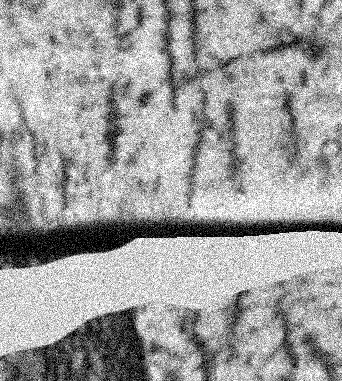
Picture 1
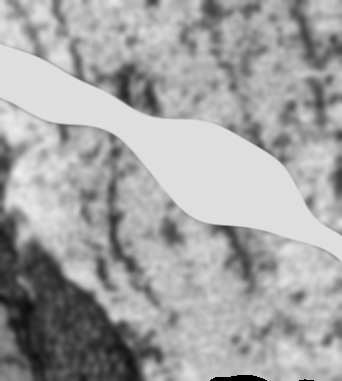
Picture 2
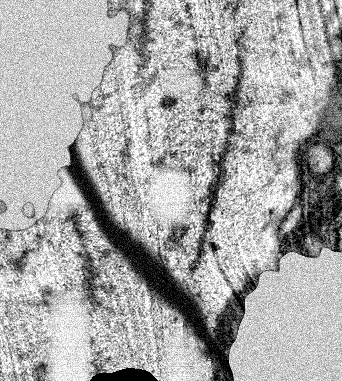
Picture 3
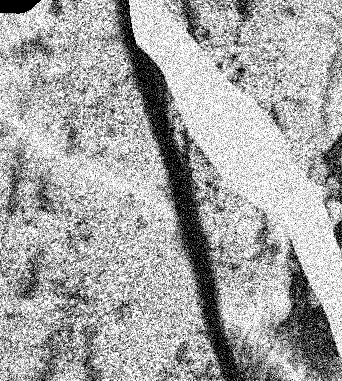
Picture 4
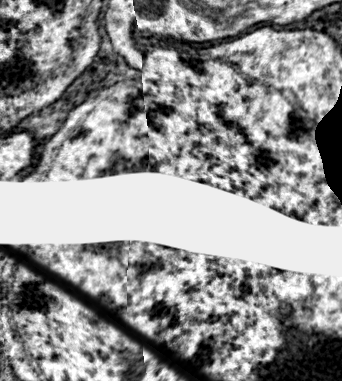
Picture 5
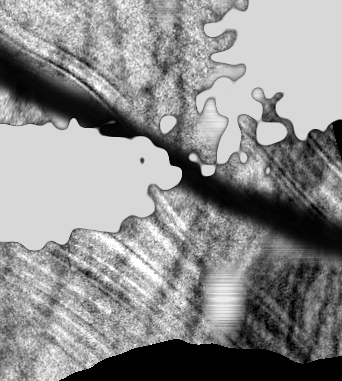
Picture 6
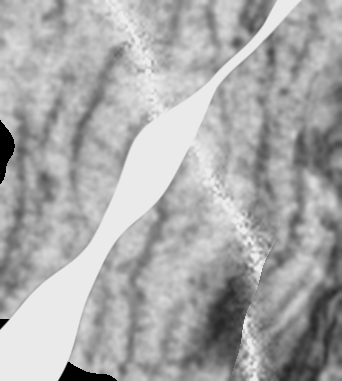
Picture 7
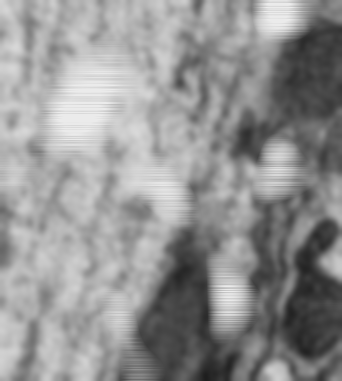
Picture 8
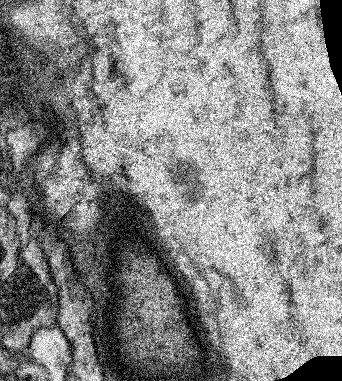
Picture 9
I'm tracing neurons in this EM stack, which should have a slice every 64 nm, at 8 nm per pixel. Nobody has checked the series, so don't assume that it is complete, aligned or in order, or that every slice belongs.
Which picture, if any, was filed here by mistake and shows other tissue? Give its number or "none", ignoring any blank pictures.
5

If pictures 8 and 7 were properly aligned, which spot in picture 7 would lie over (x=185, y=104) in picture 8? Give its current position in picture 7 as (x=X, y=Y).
(x=250, y=66)

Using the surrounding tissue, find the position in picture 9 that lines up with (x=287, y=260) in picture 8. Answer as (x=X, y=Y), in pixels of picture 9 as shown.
(x=12, y=252)

